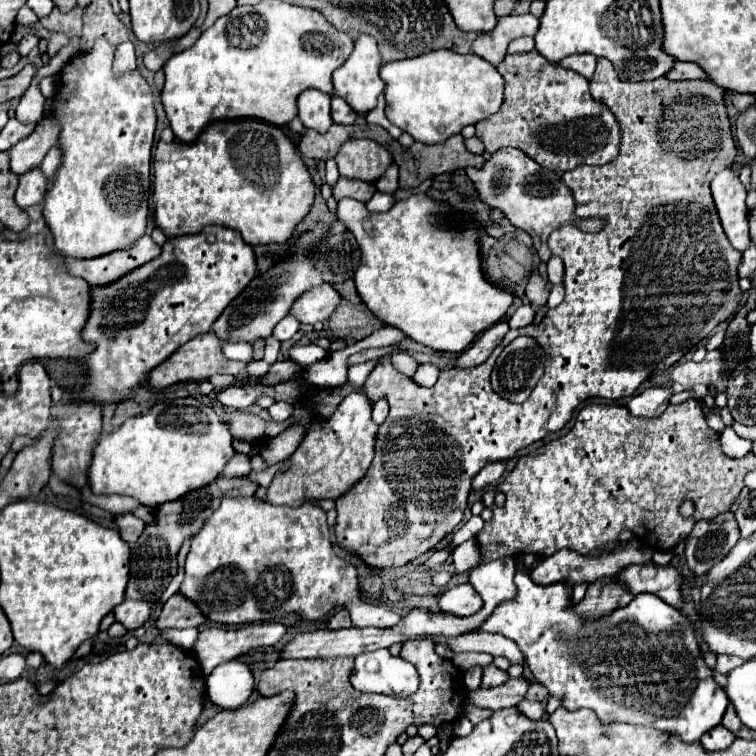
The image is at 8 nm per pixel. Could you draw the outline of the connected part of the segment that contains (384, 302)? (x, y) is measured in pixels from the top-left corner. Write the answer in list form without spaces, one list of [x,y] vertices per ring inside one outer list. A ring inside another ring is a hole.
[[[423,193],[397,201],[385,213],[371,213],[367,211],[365,203],[351,197],[339,199],[339,217],[347,223],[347,229],[355,235],[361,249],[361,263],[355,273],[355,285],[369,311],[379,321],[401,329],[407,337],[425,347],[431,347],[435,351],[459,353],[469,347],[481,331],[489,329],[505,315],[513,301],[513,295],[509,291],[497,289],[483,277],[477,233],[471,229],[449,229],[437,219],[437,213],[445,213],[445,207],[437,205]]]

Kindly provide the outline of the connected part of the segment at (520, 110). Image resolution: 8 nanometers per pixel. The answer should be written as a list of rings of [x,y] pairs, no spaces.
[[[537,51],[527,55],[507,55],[499,65],[499,73],[505,79],[505,101],[501,109],[485,121],[475,125],[477,137],[483,141],[485,151],[493,153],[501,147],[515,147],[535,159],[541,167],[551,171],[569,171],[577,165],[605,165],[617,157],[619,149],[619,125],[613,113],[601,103],[593,101],[589,93],[589,81],[569,69],[549,63]]]

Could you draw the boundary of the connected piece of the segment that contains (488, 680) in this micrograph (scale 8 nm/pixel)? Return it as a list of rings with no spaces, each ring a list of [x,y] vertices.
[[[495,665],[483,667],[483,681],[481,681],[481,687],[483,687],[483,689],[503,685],[505,681],[509,681],[509,673],[507,673],[507,671],[503,671],[503,669],[495,667]]]

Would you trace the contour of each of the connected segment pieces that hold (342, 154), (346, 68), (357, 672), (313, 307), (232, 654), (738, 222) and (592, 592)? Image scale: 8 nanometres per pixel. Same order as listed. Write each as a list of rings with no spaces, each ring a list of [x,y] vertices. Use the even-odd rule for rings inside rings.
[[[349,139],[335,155],[341,177],[375,183],[393,163],[391,153],[373,139]]]
[[[359,33],[357,39],[353,41],[353,51],[351,55],[345,59],[345,63],[335,69],[333,73],[333,87],[335,87],[335,95],[343,97],[357,113],[367,113],[377,105],[377,97],[383,93],[385,83],[379,77],[379,67],[381,67],[381,55],[377,51],[377,41],[371,35]]]
[[[383,647],[355,657],[351,683],[359,691],[409,697],[419,689],[419,675],[409,661],[393,657],[389,649]]]
[[[327,283],[323,287],[305,291],[305,295],[301,295],[291,307],[291,315],[301,323],[311,323],[311,325],[325,323],[329,321],[339,301],[341,301],[339,293]]]
[[[249,623],[249,625],[241,625],[237,629],[235,627],[207,627],[199,633],[199,639],[193,645],[193,649],[197,651],[203,673],[209,675],[219,663],[231,661],[231,659],[239,657],[241,653],[247,653],[257,647],[273,647],[285,635],[285,629],[287,627],[283,623]]]
[[[725,169],[717,173],[715,179],[711,181],[711,193],[713,193],[713,201],[717,203],[717,213],[727,239],[735,249],[745,251],[751,245],[745,187],[731,169]]]
[[[605,577],[589,585],[585,599],[579,605],[575,605],[573,611],[583,619],[597,619],[613,613],[619,607],[629,605],[631,599],[633,597],[627,595],[623,587],[615,587],[615,583],[611,583],[611,579]]]

